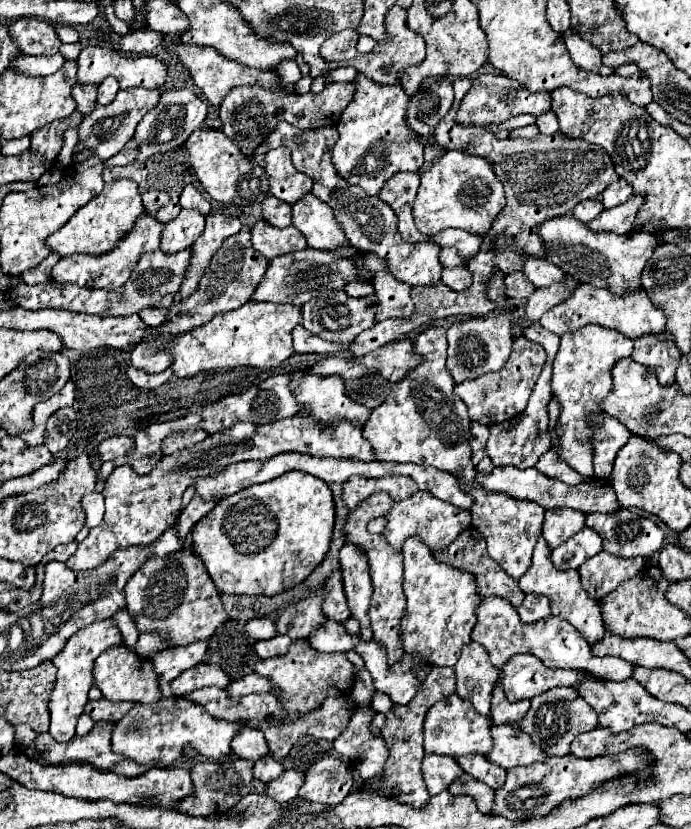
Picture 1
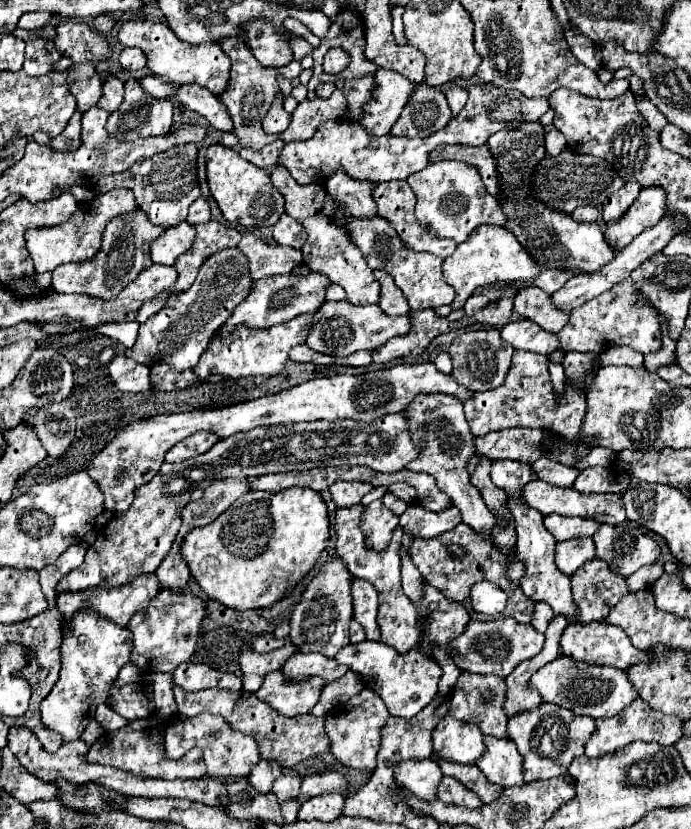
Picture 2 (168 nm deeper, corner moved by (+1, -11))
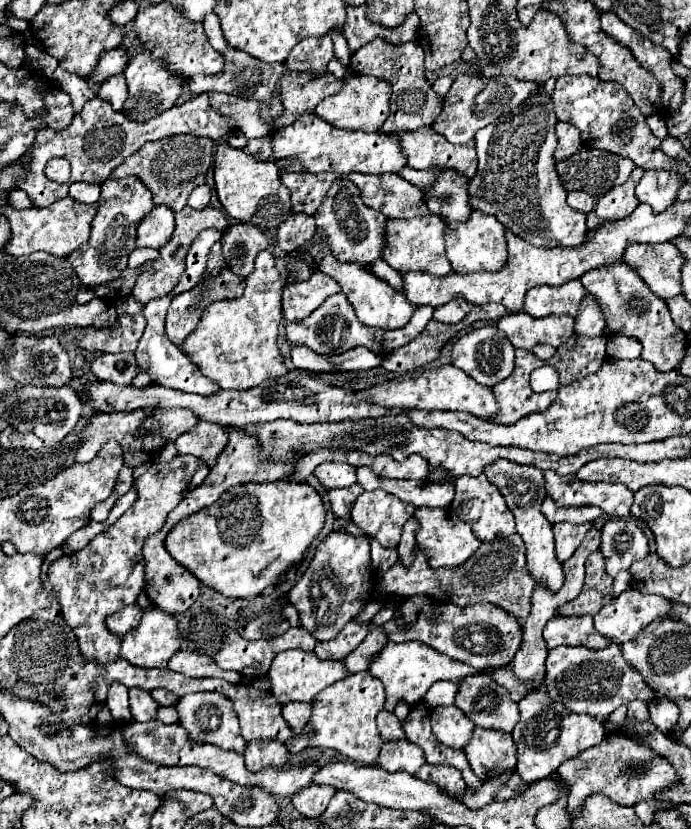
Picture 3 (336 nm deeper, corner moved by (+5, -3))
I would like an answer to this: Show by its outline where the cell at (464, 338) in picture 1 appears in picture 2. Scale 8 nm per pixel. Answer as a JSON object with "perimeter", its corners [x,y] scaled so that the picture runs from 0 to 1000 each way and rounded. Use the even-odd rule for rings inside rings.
{"perimeter":[[[695,397],[695,399],[669,402],[651,416],[651,431],[654,431],[654,438],[657,438],[654,455],[666,464],[677,467],[680,472],[709,472],[709,469],[718,469],[732,457],[732,450],[738,445],[741,426],[744,426],[744,421],[735,419],[735,414],[726,411],[721,397]]]}

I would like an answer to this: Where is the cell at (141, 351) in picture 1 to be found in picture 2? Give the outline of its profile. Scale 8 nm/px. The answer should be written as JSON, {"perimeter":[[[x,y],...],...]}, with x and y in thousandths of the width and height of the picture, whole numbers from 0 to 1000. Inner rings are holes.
{"perimeter":[[[342,298],[304,308],[289,322],[278,346],[266,353],[249,356],[234,375],[203,392],[197,416],[182,421],[182,428],[211,440],[217,440],[217,435],[226,431],[232,438],[243,438],[255,448],[284,443],[307,404],[336,380],[339,370],[359,358],[362,341],[359,315]]]}

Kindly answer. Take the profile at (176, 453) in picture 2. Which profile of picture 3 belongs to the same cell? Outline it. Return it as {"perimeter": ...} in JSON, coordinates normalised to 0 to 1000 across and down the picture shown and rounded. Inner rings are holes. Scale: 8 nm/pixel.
{"perimeter":[[[289,508],[278,520],[269,520],[260,525],[260,530],[252,532],[258,546],[275,546],[284,551],[301,554],[301,559],[313,559],[313,551],[324,544],[330,537],[330,515],[315,510]]]}

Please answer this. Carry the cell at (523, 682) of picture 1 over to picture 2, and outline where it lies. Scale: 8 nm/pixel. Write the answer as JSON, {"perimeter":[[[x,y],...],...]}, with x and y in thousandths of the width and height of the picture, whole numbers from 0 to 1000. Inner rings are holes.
{"perimeter":[[[819,790],[805,793],[799,800],[776,809],[767,826],[781,834],[784,846],[805,848],[825,855],[831,862],[851,862],[857,867],[880,867],[894,862],[903,853],[909,853],[909,848],[923,843],[923,834],[909,821],[906,809],[891,809],[891,805],[857,805]]]}

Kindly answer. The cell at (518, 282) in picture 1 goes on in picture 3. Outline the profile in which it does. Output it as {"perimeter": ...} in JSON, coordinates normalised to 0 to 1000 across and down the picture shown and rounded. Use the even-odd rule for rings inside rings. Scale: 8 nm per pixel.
{"perimeter":[[[839,337],[822,339],[813,346],[781,344],[770,346],[758,361],[758,378],[770,382],[793,382],[793,380],[834,380],[839,361],[848,356]]]}

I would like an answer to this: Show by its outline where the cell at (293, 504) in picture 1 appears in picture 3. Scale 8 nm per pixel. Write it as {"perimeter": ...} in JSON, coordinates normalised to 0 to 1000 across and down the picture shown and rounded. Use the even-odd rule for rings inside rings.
{"perimeter":[[[359,583],[327,592],[307,612],[260,628],[240,648],[243,667],[269,684],[289,703],[339,723],[368,723],[405,694],[437,677],[449,655],[469,636],[472,612],[460,592],[446,583]]]}

